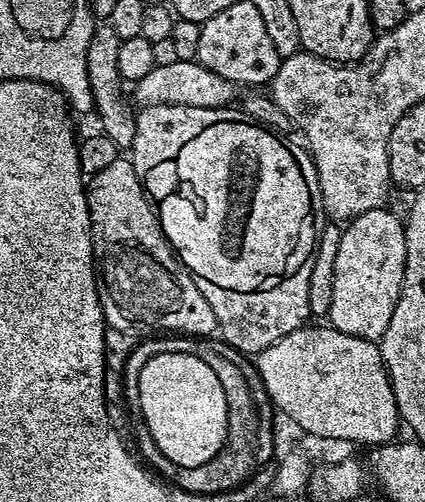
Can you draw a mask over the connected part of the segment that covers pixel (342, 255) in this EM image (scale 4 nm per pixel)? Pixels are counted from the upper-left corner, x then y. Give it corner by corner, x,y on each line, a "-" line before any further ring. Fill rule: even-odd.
382,207
366,211
341,232
335,260
334,296
327,318
343,334
378,341
394,315
405,278
406,239
403,218
390,210

